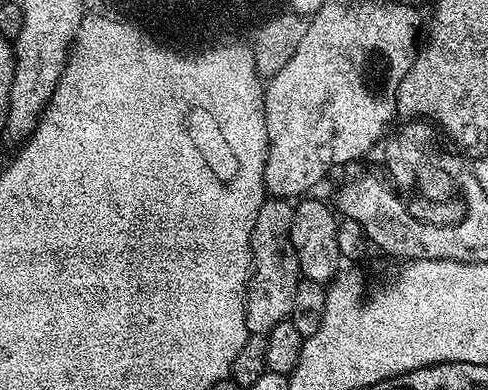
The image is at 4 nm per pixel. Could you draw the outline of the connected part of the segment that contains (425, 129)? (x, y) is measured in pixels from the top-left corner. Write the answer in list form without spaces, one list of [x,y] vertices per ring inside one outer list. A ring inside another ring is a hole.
[[[410,119],[404,121],[404,124],[392,135],[390,133],[383,140],[382,155],[387,167],[385,170],[395,186],[408,191],[411,187],[416,187],[416,190],[406,199],[406,212],[419,220],[447,224],[450,187],[458,187],[460,177],[448,177],[450,173],[442,173],[442,171],[446,171],[446,169],[442,169],[444,165],[440,161],[440,152],[443,148],[441,144],[438,144],[435,130],[437,131],[437,128],[425,120]],[[454,179],[458,179],[458,181],[454,181]]]

